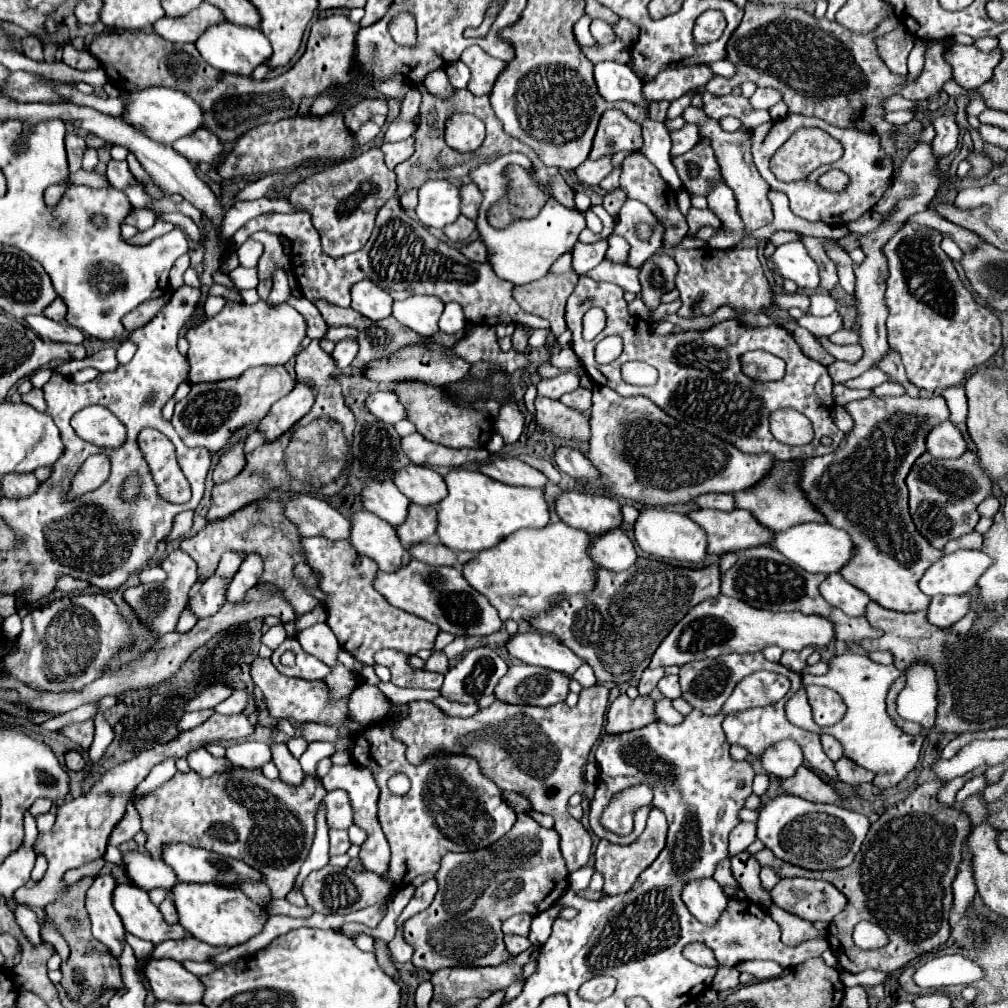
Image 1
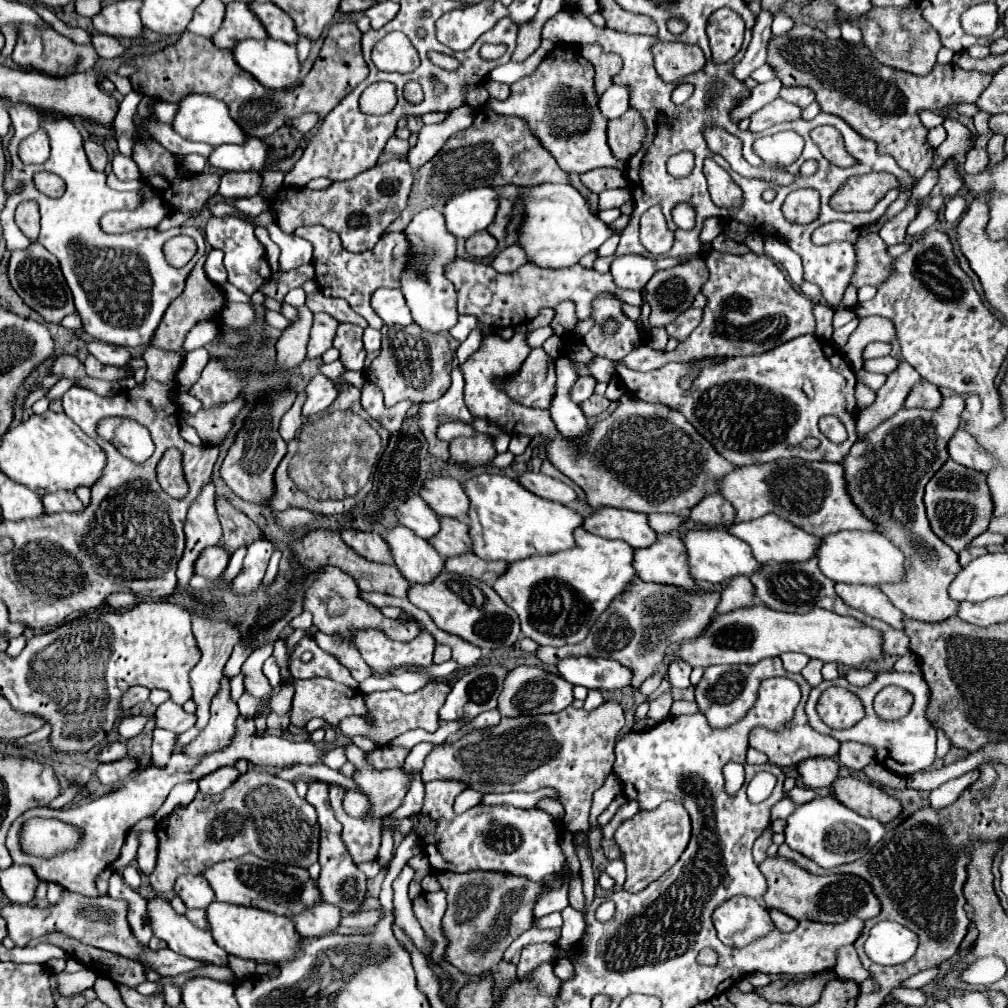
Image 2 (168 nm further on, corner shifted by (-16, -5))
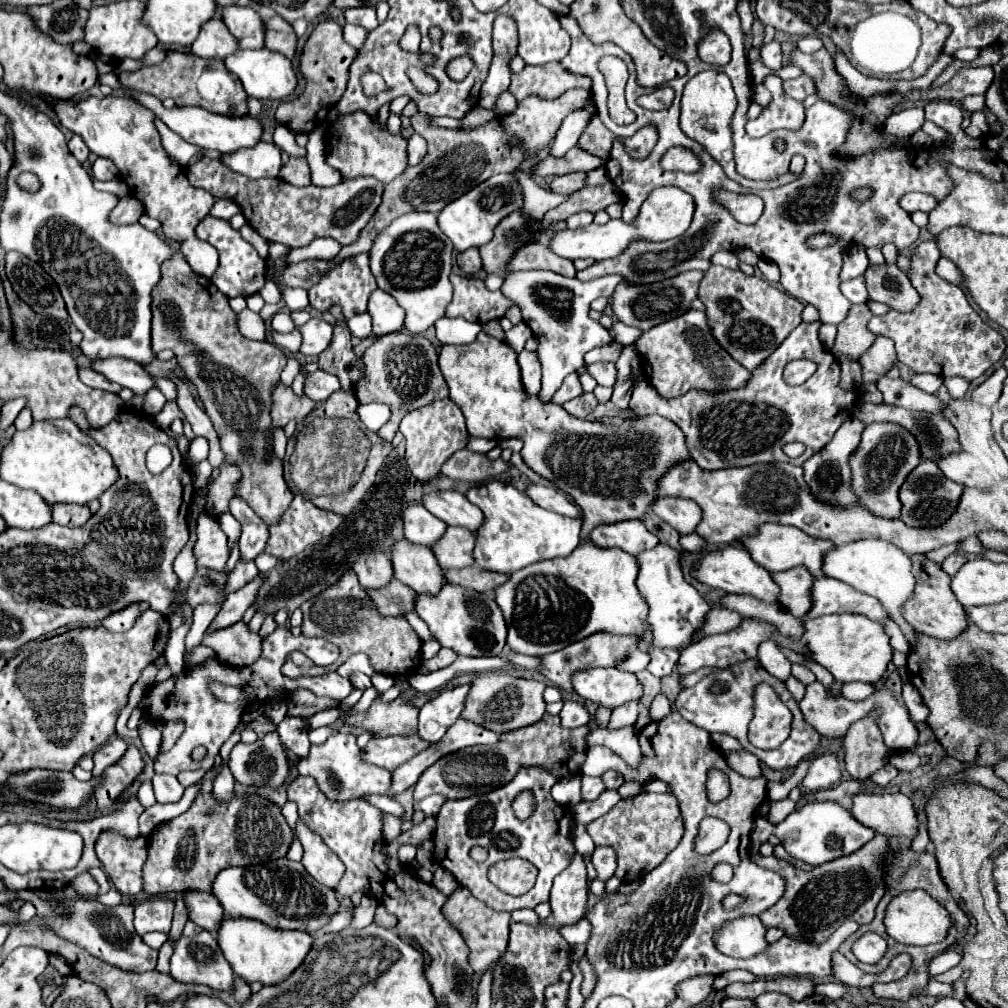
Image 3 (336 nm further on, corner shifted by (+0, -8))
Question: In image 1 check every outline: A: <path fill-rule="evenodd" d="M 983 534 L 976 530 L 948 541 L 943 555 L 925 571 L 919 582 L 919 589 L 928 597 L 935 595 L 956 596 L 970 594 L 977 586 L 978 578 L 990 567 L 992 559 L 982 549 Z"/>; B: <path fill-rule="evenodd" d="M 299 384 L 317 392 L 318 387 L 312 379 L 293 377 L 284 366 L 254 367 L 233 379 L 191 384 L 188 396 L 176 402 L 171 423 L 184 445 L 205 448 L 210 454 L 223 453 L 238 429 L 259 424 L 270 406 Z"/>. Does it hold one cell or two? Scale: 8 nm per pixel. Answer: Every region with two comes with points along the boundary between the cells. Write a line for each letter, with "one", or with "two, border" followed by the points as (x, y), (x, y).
A: two, border (980, 550), (959, 549), (943, 554)
B: one

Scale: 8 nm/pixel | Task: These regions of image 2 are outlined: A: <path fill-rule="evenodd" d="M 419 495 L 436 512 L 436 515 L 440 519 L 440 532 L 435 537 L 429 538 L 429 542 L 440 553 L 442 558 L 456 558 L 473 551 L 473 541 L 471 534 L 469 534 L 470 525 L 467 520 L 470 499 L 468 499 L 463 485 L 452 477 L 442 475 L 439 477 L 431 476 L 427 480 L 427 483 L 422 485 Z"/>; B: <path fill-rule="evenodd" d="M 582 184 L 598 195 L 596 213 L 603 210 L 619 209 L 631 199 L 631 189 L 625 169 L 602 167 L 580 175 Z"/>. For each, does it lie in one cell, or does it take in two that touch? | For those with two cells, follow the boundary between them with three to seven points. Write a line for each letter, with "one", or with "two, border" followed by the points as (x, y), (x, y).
A: two, border (439, 517), (448, 516), (464, 518), (466, 520)
B: two, border (627, 188), (624, 186), (604, 189), (597, 194)

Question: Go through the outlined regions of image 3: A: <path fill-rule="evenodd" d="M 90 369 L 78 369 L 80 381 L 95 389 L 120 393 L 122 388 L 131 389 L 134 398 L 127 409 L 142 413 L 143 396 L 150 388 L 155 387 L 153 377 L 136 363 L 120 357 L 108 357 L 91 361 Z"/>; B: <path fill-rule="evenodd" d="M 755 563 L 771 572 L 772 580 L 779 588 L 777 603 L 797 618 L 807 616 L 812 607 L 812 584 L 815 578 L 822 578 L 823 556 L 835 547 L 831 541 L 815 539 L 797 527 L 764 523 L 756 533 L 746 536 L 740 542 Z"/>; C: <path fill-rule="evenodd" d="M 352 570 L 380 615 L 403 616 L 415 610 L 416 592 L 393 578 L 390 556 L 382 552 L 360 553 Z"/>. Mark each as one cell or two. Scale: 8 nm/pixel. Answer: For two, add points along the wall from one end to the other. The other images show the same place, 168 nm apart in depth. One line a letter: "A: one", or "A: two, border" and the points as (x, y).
A: two, border (90, 368), (106, 377), (122, 387)
B: two, border (771, 572), (802, 565), (814, 578)
C: two, border (392, 577), (380, 588), (364, 588)

